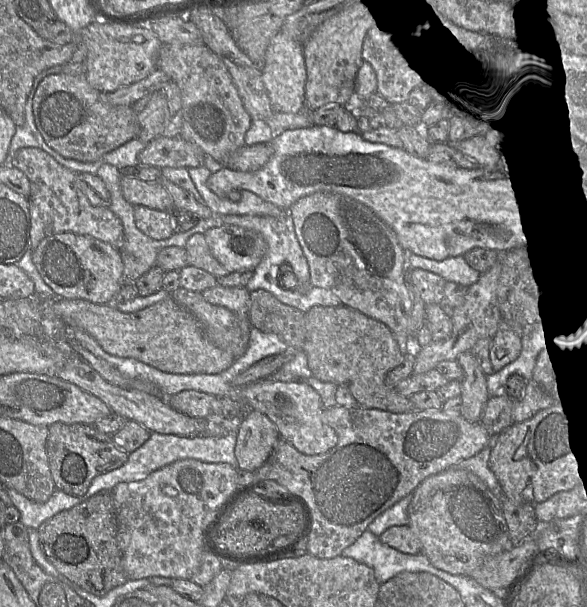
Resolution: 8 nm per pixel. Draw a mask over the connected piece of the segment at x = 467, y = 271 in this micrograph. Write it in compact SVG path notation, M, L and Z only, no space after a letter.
M409 252L409 263L411 269L427 270L448 282L455 282L466 287L475 284L481 276L481 273L467 263L464 256L449 257L437 261Z

